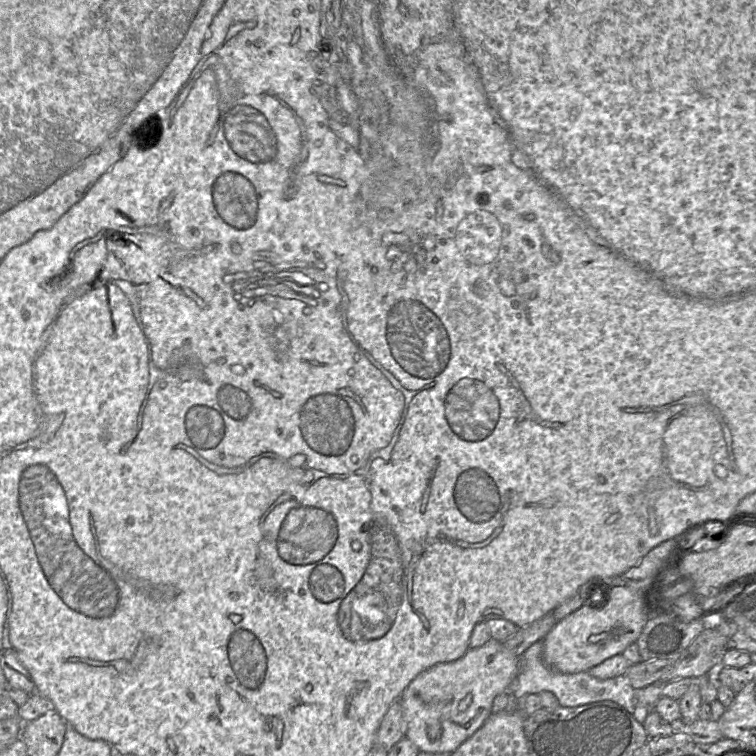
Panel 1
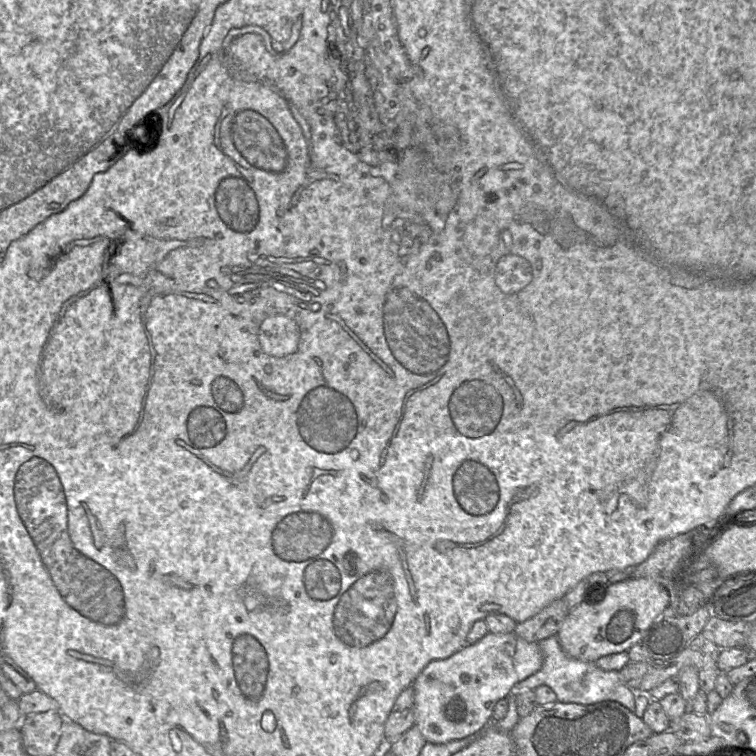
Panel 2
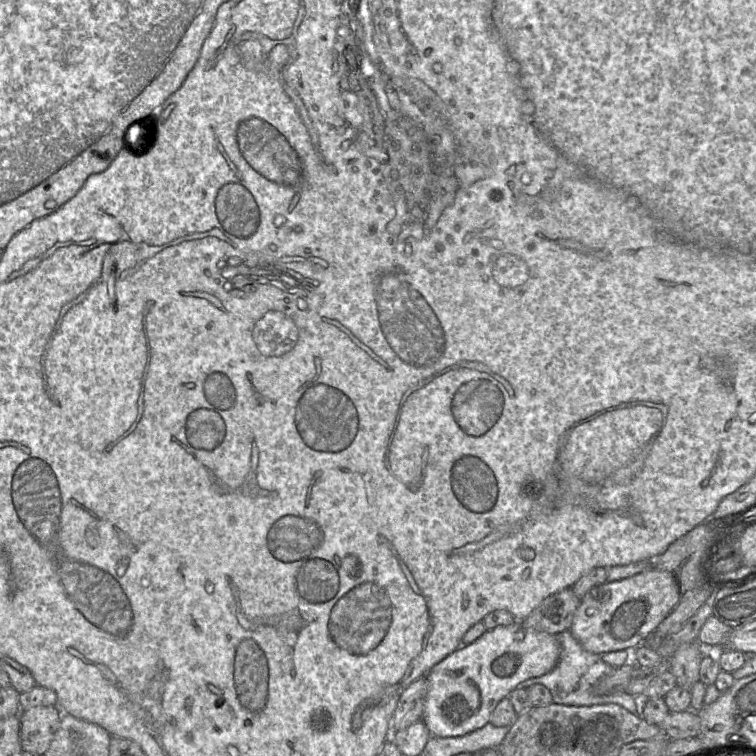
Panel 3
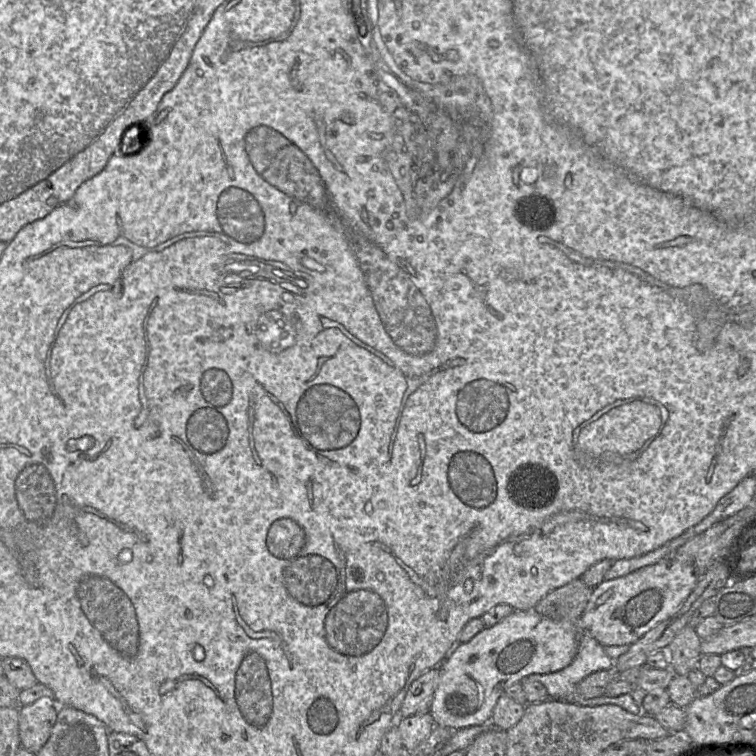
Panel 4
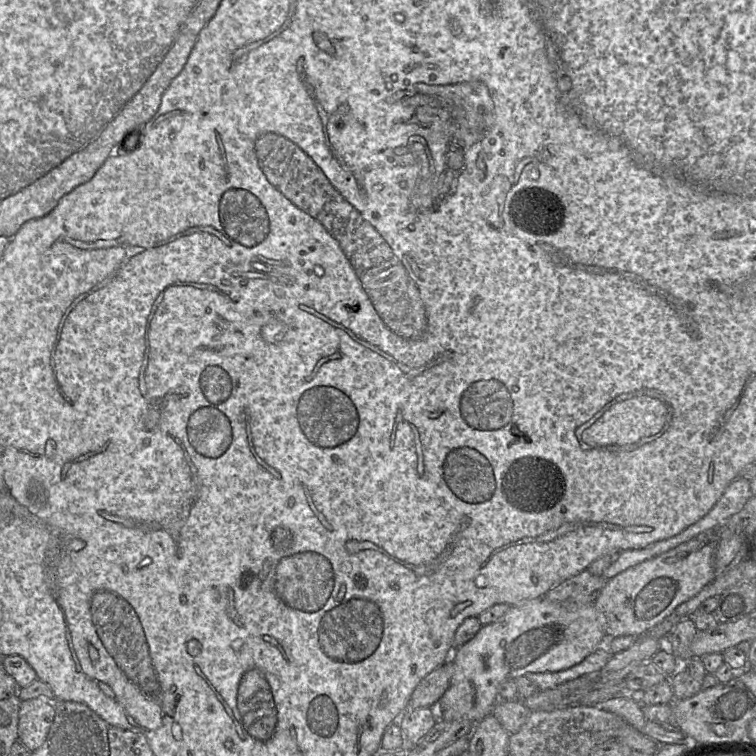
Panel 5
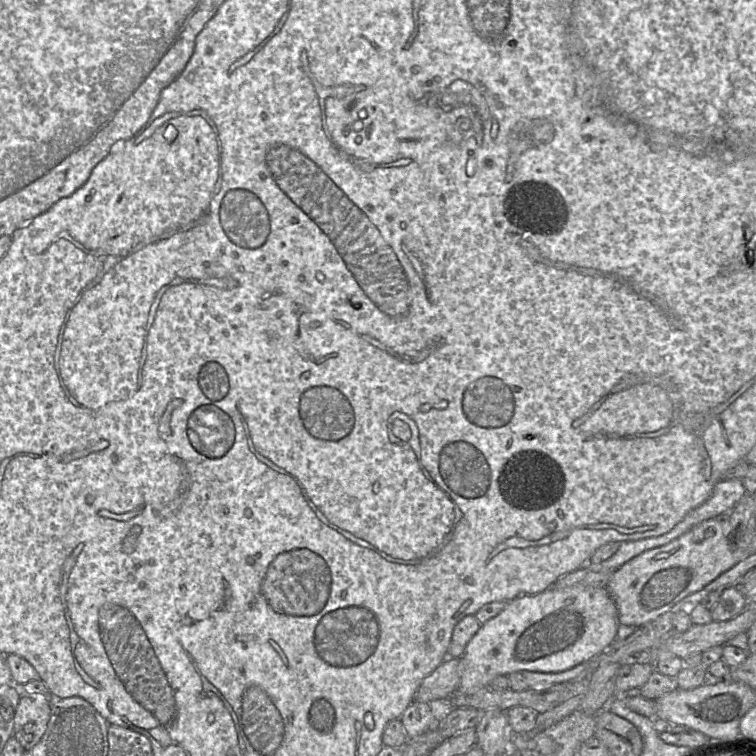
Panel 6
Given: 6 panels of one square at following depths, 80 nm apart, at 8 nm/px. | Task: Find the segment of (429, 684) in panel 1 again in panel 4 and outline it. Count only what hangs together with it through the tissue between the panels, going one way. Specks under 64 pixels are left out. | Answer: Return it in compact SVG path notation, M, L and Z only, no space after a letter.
M534 609L514 610L495 625L484 627L468 642L460 643L450 657L437 666L440 668L440 679L429 708L435 725L461 729L488 723L497 700L513 683L530 674L547 674L567 667L578 651L579 638L580 618L578 621L555 621Z

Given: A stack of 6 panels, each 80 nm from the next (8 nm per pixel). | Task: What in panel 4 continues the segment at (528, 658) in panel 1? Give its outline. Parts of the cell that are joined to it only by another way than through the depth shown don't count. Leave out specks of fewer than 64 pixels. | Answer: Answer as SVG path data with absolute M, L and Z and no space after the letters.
M580 629L578 651L572 662L567 667L557 672L551 672L547 674L530 674L523 677L520 682L537 681L542 683L546 687L550 699L565 700L567 702L575 703L581 706L600 706L605 704L613 704L625 709L632 714L646 714L643 713L644 707L641 713L640 708L635 703L631 694L622 694L616 697L600 696L595 698L582 698L576 694L576 685L582 679L591 673L601 670L608 670L613 666L614 660L605 653L604 646L602 646L589 633L586 633Z

